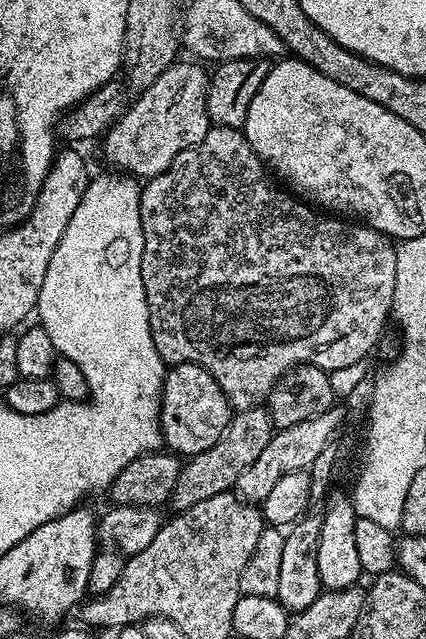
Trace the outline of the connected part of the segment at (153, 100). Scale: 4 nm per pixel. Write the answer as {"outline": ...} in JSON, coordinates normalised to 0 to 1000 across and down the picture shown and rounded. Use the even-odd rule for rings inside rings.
{"outline":[[[413,95],[408,102],[378,113],[369,125],[359,127],[347,141],[338,141],[317,153],[319,160],[305,161],[298,169],[256,203],[251,203],[242,222],[242,241],[263,254],[272,268],[305,275],[319,282],[352,282],[366,279],[378,269],[406,257],[406,250],[425,238],[472,225],[481,219],[491,202],[486,182],[486,130],[491,127],[488,111],[477,111],[474,102],[455,95]]]}

